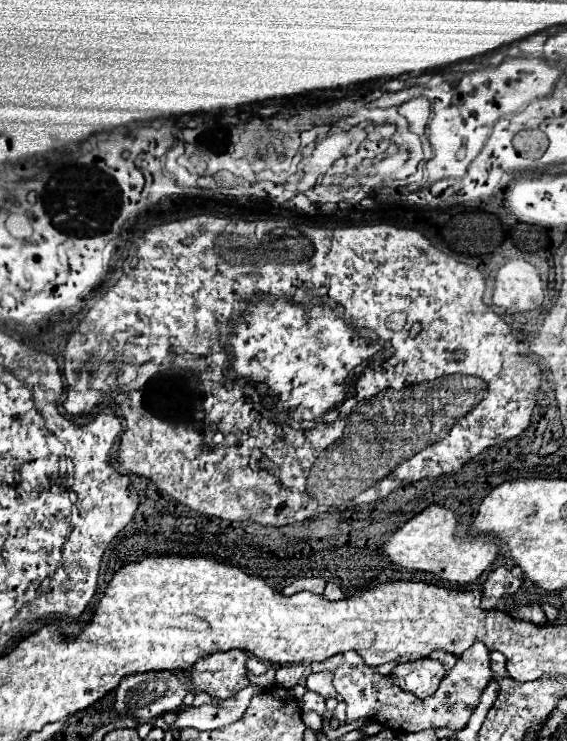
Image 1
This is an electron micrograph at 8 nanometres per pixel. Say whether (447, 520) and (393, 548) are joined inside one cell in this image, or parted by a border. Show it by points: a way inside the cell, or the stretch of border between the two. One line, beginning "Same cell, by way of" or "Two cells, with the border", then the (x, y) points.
Same cell, by way of (447, 524)

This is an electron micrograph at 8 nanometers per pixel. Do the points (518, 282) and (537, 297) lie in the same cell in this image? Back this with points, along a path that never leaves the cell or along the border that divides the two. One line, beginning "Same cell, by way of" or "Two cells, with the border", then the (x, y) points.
Same cell, by way of (527, 289)

